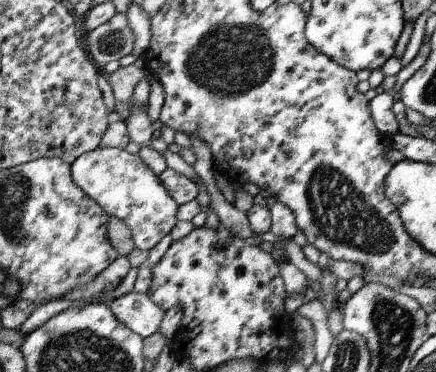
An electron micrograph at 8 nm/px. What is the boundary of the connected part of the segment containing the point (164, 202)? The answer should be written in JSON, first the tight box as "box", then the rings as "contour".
{"box":[71,146,179,251],"contour":[[[99,146],[92,152],[83,154],[71,164],[71,172],[74,181],[85,193],[88,193],[92,200],[95,200],[110,216],[118,217],[123,220],[131,230],[134,244],[139,249],[148,251],[154,248],[166,234],[175,227],[177,212],[179,210],[178,202],[164,188],[163,181],[152,173],[138,154],[130,154],[126,149],[116,147]]]}

